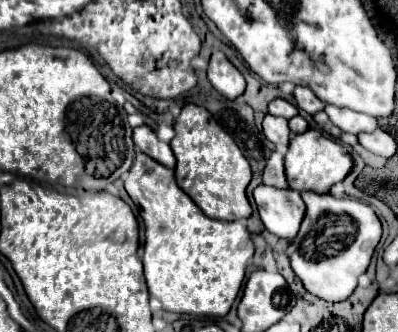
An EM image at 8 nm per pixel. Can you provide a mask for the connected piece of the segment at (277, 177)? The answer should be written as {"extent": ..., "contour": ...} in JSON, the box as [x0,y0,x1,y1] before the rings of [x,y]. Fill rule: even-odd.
{"extent":[263,152,287,188],"contour":[[[271,152],[267,166],[263,170],[263,184],[277,186],[277,188],[287,188],[285,180],[285,168],[283,168],[283,156],[279,152]]]}

